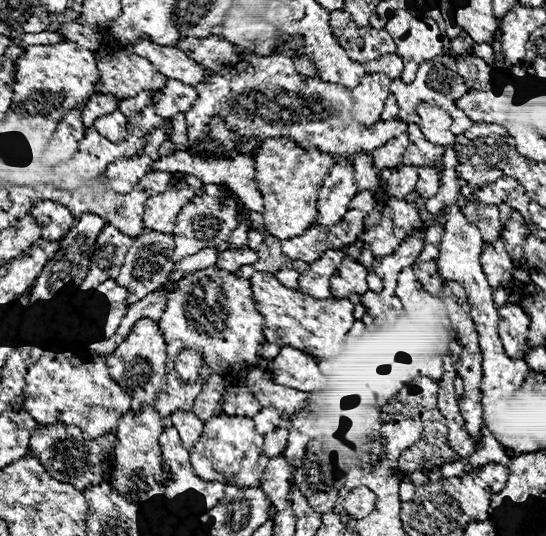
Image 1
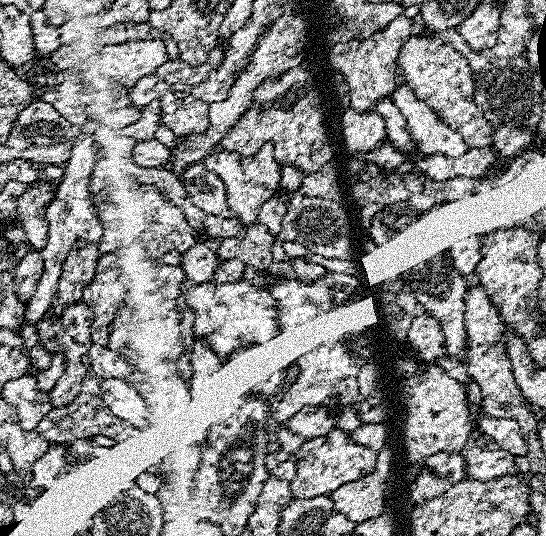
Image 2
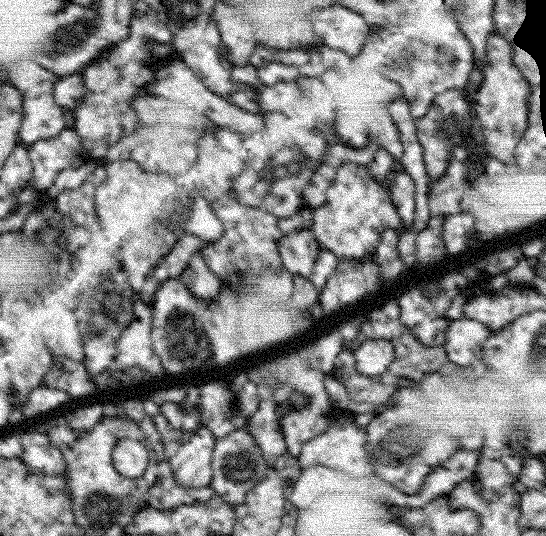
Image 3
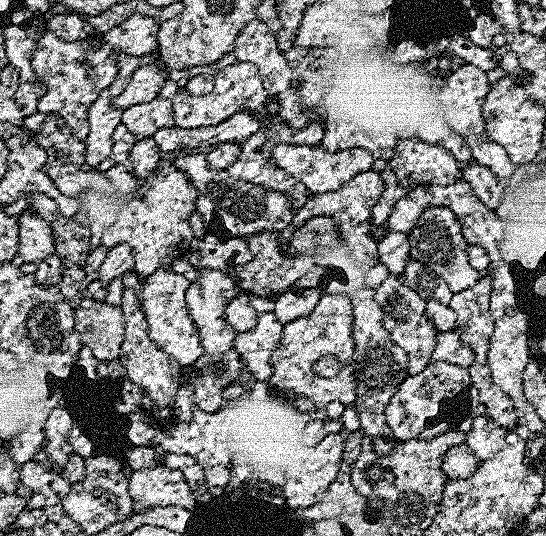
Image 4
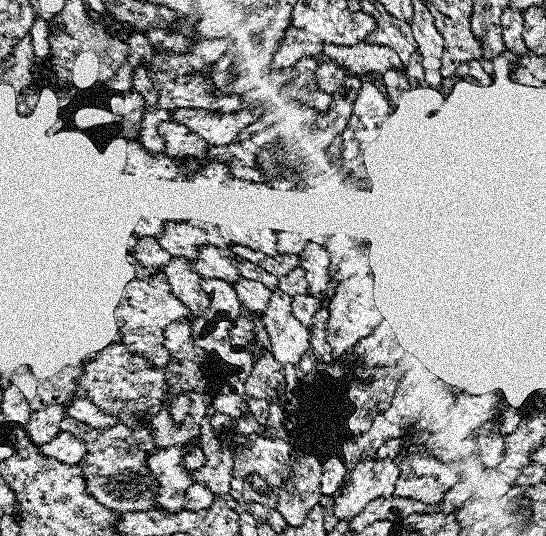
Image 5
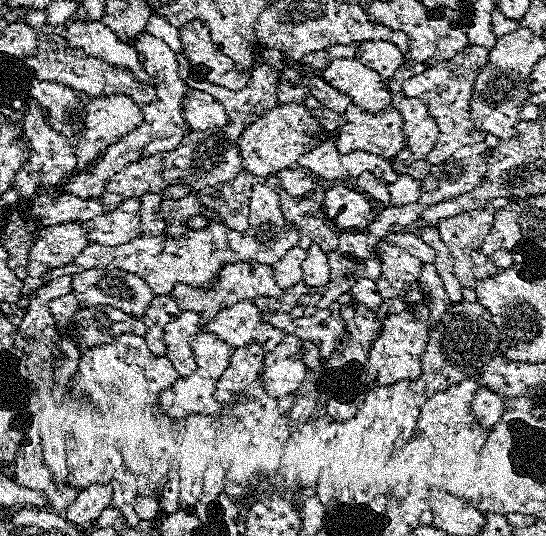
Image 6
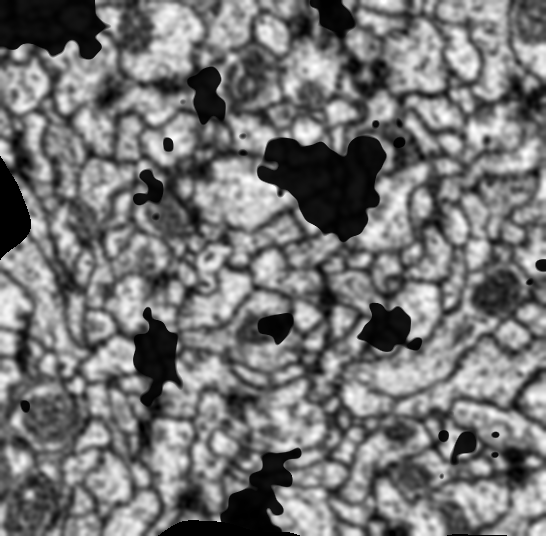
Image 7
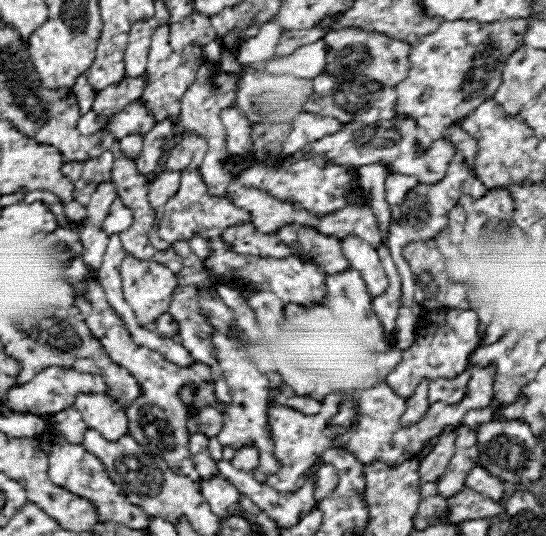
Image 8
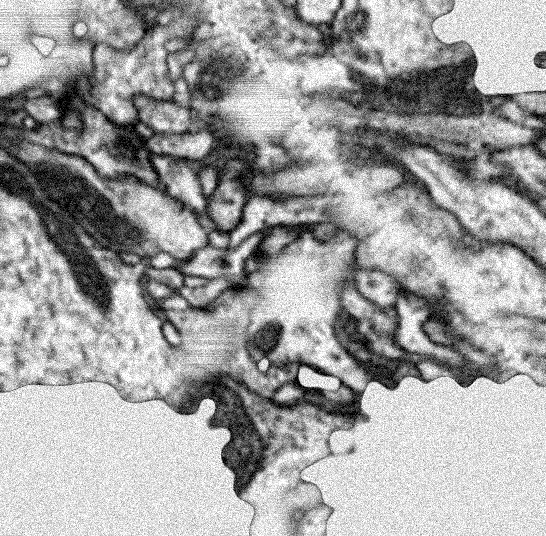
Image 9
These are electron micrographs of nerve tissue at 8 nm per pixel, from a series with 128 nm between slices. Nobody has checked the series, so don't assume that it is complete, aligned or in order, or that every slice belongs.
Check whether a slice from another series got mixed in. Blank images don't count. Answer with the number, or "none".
9

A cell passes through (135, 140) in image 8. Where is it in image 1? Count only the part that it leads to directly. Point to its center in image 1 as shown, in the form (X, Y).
(398, 183)

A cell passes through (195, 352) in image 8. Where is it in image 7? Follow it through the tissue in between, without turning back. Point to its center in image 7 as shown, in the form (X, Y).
(355, 289)

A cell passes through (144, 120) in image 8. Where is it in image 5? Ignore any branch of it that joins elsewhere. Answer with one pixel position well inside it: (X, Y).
(363, 58)

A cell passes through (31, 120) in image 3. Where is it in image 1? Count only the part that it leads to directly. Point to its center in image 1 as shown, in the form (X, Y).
(123, 72)

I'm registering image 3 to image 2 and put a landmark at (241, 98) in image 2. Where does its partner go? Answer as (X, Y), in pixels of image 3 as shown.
(234, 88)

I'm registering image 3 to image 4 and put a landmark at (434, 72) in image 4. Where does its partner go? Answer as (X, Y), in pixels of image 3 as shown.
(40, 75)

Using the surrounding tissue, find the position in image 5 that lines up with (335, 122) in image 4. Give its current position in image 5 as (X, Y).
(216, 78)

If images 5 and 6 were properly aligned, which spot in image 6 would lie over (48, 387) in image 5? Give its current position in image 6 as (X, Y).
(85, 479)

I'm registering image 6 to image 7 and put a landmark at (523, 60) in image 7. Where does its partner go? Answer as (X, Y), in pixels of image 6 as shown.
(482, 125)

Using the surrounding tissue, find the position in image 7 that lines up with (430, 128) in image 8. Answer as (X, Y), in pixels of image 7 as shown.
(171, 116)

